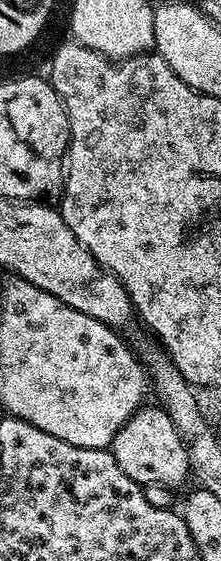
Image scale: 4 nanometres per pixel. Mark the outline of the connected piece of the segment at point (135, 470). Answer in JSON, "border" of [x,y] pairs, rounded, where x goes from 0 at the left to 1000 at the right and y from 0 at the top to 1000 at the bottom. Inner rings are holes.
{"border":[[[647,724],[543,759],[525,781],[498,790],[493,804],[516,807],[525,824],[579,852],[597,852],[647,866],[719,863],[742,870],[805,873],[860,848],[860,818],[842,807],[814,774],[796,774],[796,759],[778,759],[778,745],[724,724]]]}

